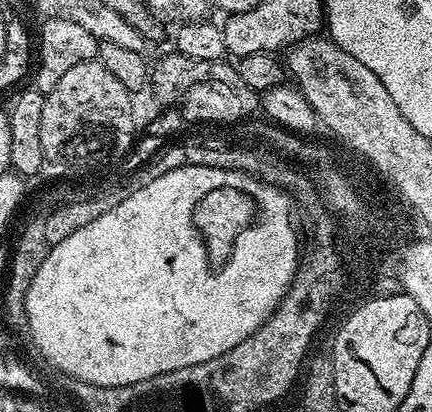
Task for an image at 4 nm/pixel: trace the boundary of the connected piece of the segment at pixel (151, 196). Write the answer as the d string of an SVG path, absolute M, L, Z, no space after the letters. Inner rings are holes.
M188 163L176 169L165 171L165 175L158 175L157 179L153 180L153 183L148 183L145 187L141 187L141 191L133 191L133 195L129 196L129 199L122 200L120 206L114 207L111 211L105 211L105 215L101 215L98 219L93 219L93 223L85 223L85 227L81 227L81 231L73 231L73 235L61 239L61 243L48 248L47 258L43 260L41 267L37 267L37 275L31 277L31 282L27 284L27 294L25 295L25 315L27 316L25 328L31 332L31 341L35 344L36 351L53 368L60 369L63 373L68 373L68 378L84 381L87 385L114 388L122 384L137 384L142 381L151 382L157 375L168 373L169 371L177 371L181 367L193 367L193 363L205 363L209 359L213 359L217 355L237 347L237 343L249 339L249 335L257 332L271 318L276 307L279 306L279 302L287 296L289 290L296 284L296 273L301 266L301 256L299 257L299 233L295 230L295 217L291 214L291 205L293 206L292 198L280 186L270 185L257 176L244 173L241 169L222 169L221 167Z

